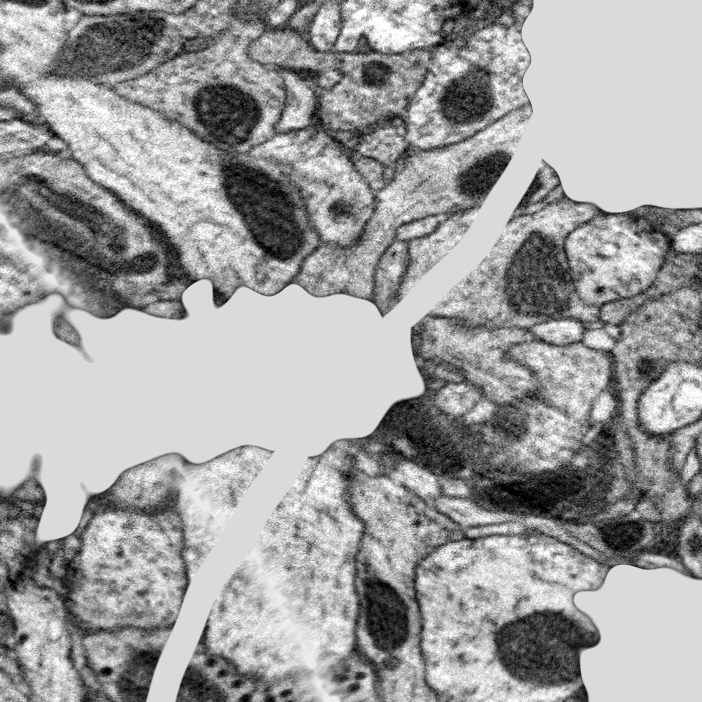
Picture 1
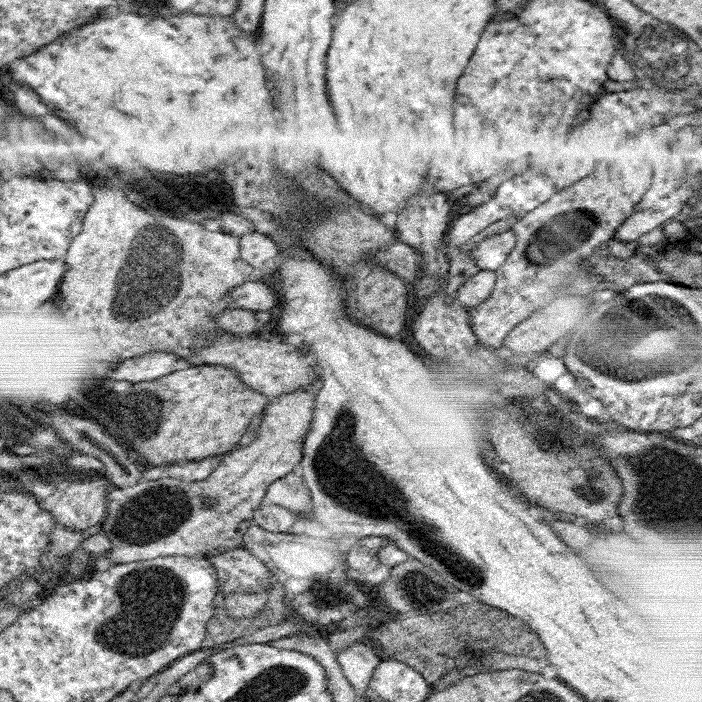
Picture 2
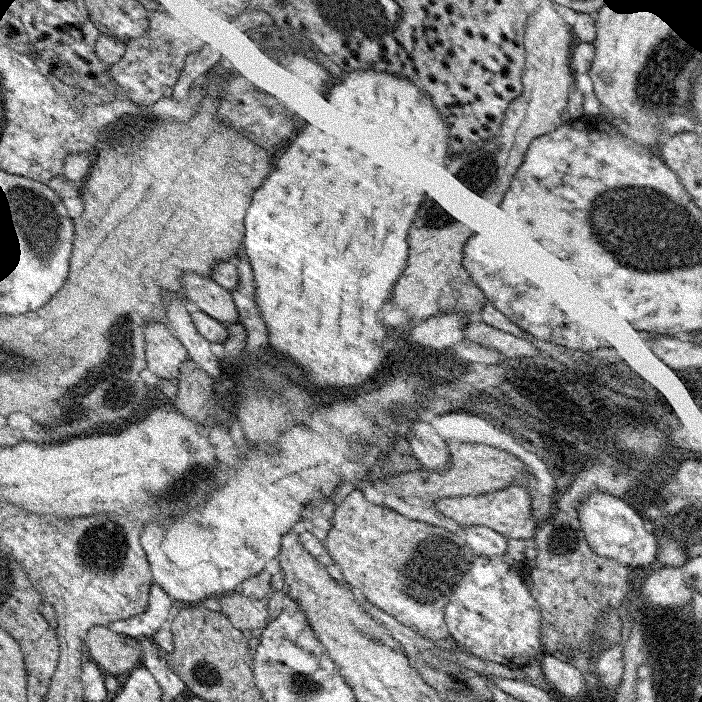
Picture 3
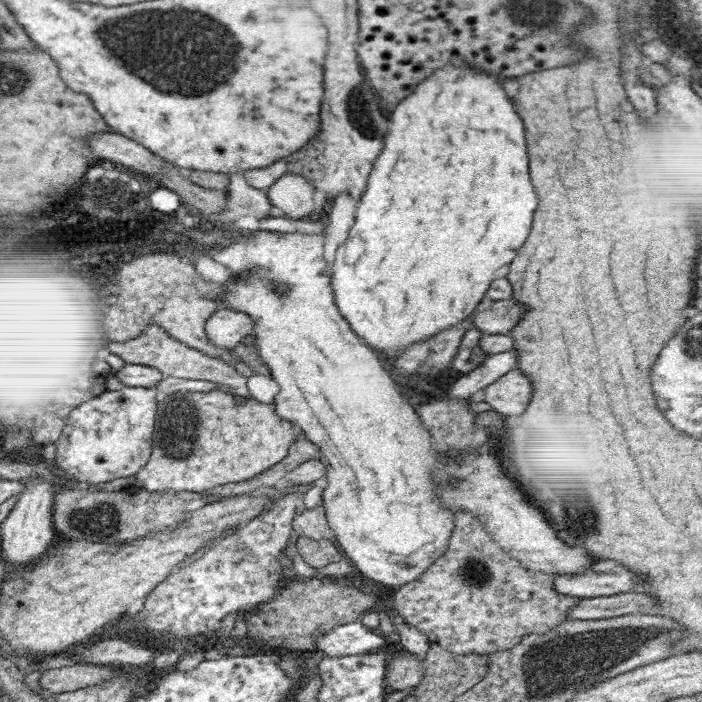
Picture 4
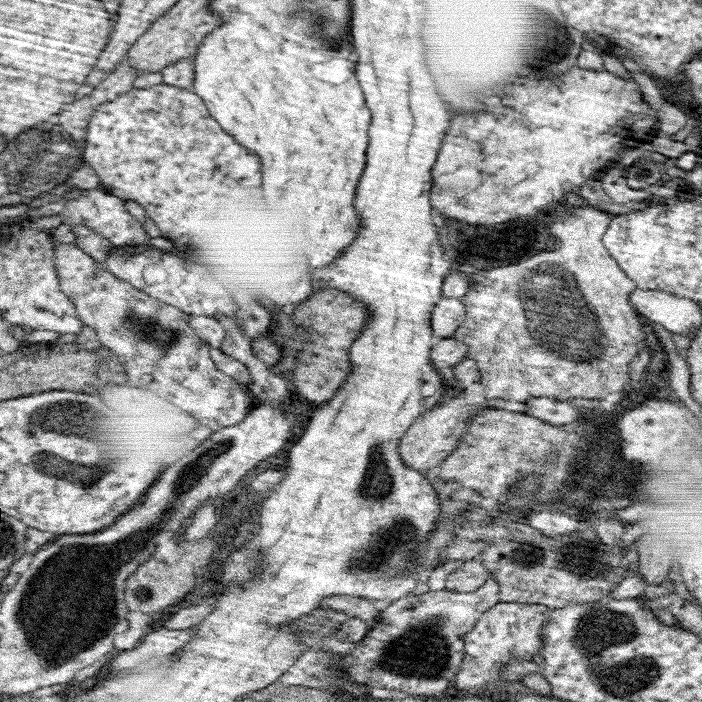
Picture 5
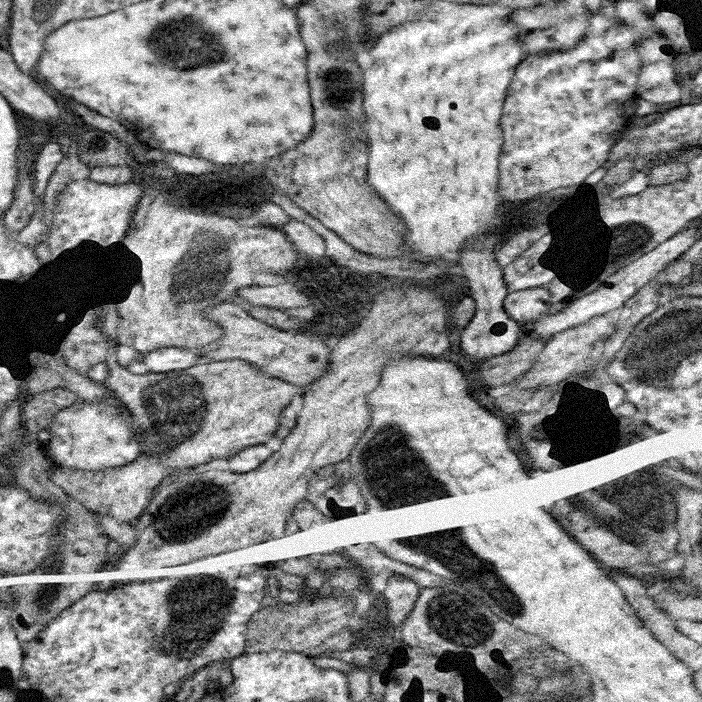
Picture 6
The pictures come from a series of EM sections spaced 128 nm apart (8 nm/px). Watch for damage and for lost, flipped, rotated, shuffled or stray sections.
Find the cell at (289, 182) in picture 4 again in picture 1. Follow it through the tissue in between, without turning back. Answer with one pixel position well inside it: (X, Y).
(423, 483)

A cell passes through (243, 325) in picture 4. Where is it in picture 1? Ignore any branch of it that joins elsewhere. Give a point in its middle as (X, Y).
(453, 399)

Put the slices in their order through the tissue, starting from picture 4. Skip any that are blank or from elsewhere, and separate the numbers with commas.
4, 3, 1, 6, 2, 5

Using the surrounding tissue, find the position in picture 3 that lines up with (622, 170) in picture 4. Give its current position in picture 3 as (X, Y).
(194, 112)

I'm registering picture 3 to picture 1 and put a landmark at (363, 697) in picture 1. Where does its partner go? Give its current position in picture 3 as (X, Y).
(495, 104)

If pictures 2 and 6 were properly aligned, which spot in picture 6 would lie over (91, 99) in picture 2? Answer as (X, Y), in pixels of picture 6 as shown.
(127, 88)

